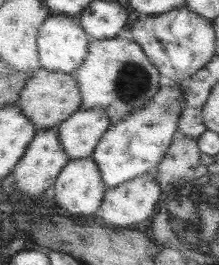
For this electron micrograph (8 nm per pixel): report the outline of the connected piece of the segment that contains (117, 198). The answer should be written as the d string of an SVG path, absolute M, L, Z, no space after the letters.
M147 173L108 188L98 218L114 227L133 228L158 212L161 185L154 173Z

